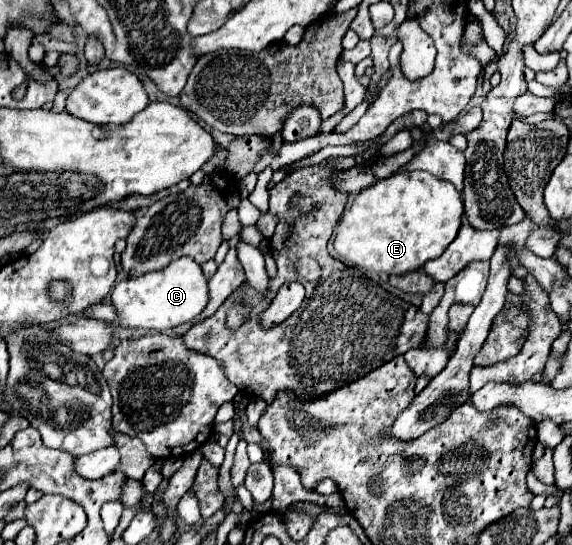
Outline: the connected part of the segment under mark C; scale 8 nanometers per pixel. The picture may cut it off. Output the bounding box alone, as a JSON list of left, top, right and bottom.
[112,257,208,331]

